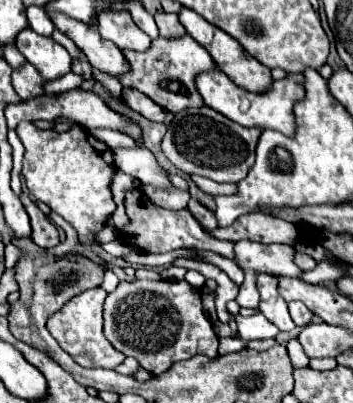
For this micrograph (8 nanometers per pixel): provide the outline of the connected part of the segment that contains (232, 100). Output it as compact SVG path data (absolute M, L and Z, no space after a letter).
M213 70L213 72L203 72L199 74L199 78L195 80L203 100L207 106L219 110L221 114L225 114L229 120L235 120L237 124L243 124L247 128L261 128L261 130L277 130L285 136L293 136L295 134L295 114L293 114L293 106L305 98L305 86L303 86L303 74L287 74L283 80L275 80L273 88L265 94L253 94L247 92L243 88L239 88L227 74Z

